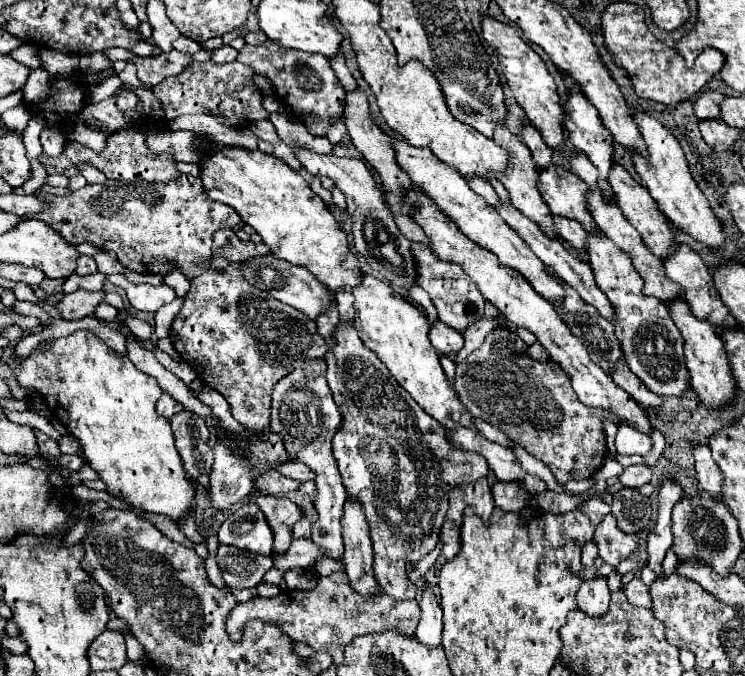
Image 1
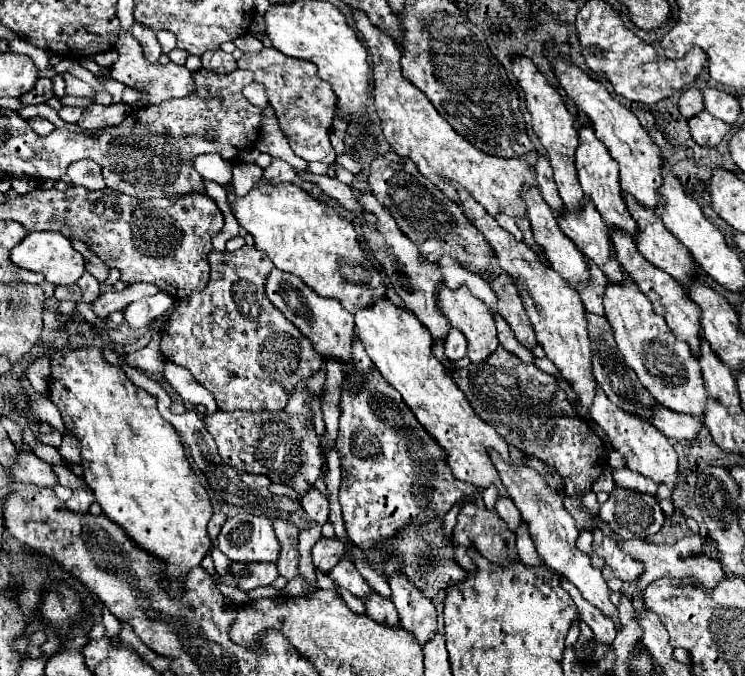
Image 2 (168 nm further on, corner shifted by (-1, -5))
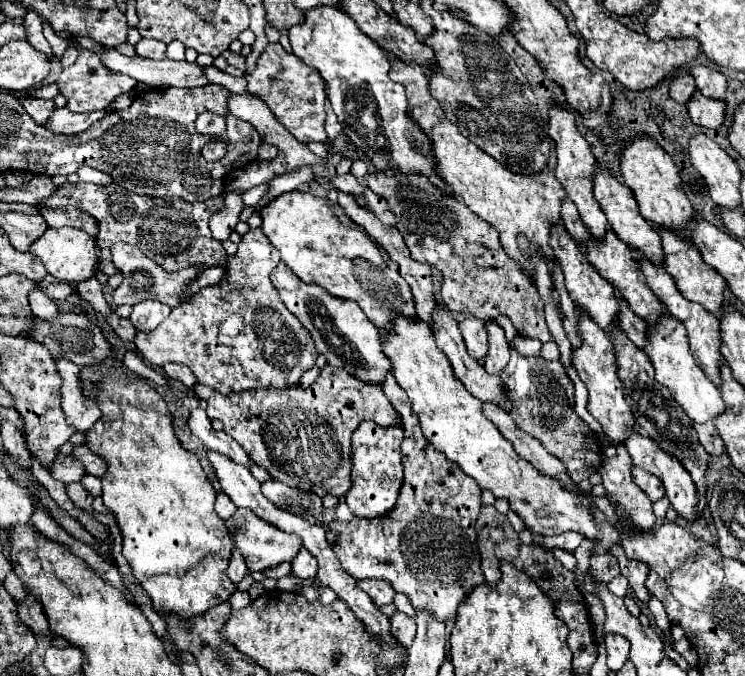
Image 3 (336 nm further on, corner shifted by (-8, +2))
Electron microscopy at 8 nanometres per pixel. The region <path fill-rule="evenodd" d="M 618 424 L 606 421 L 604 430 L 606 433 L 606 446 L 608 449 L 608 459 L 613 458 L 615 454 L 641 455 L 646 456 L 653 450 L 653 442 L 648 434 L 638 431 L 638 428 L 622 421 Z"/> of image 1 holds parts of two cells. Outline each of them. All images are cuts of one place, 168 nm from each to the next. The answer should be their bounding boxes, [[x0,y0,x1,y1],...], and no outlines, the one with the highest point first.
[[604,421,618,459],[615,421,653,456]]

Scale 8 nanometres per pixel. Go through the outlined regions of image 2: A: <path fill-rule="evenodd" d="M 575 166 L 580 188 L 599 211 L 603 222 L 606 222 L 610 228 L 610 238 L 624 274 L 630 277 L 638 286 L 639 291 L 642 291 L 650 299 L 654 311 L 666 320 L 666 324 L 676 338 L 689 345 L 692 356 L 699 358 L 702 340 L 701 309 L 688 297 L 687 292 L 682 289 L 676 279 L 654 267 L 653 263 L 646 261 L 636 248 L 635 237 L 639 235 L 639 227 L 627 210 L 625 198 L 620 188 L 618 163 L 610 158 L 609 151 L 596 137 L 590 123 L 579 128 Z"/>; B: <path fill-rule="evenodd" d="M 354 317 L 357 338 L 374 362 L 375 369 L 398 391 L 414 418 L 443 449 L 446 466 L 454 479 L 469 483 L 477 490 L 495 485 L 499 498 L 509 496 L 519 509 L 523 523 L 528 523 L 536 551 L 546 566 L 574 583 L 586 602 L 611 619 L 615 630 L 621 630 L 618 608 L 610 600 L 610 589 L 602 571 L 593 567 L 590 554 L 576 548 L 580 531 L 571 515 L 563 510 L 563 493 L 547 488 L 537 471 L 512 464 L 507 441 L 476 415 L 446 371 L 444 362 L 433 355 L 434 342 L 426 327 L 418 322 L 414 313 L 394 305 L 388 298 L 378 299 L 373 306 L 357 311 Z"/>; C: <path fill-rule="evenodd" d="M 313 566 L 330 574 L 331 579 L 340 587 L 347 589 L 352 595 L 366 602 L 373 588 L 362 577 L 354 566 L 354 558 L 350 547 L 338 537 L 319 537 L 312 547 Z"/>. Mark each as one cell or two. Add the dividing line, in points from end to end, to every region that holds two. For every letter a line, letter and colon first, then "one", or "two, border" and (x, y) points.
A: two, border (610, 228), (618, 228), (634, 238)
B: two, border (511, 464), (505, 462), (492, 449), (488, 452), (508, 495)
C: two, border (353, 564), (347, 558), (342, 558), (329, 572)

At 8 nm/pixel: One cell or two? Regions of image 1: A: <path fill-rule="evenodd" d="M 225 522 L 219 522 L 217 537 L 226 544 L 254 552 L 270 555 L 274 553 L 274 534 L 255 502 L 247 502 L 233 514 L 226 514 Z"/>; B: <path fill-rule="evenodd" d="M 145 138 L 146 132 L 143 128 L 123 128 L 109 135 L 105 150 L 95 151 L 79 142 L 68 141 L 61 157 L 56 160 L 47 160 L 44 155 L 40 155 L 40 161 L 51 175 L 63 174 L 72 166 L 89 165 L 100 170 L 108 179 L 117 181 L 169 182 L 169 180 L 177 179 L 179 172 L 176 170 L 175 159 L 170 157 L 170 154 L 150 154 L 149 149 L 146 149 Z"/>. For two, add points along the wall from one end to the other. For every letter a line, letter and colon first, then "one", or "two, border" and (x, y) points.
A: one
B: one

